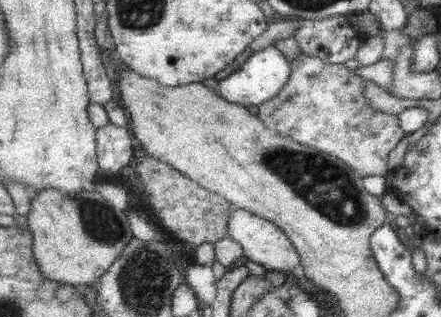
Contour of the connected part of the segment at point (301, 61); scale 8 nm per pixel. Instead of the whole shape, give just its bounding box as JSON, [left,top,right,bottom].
[257,54,406,178]

